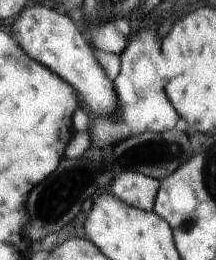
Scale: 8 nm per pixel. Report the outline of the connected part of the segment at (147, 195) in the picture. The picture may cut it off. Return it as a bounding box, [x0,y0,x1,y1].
[109,172,160,211]

